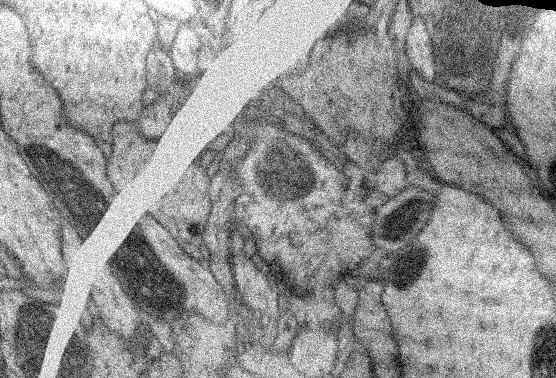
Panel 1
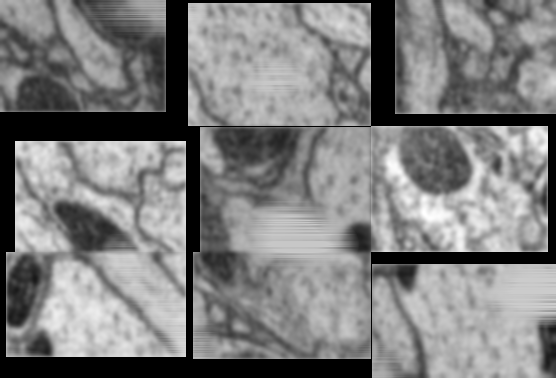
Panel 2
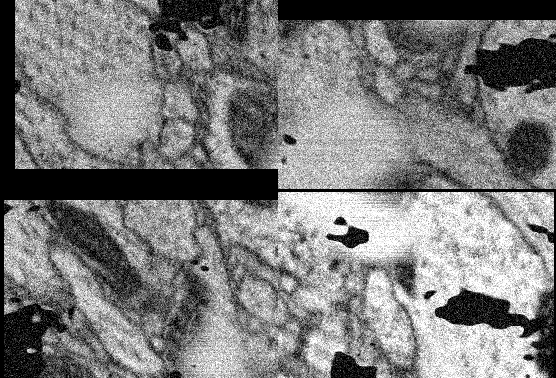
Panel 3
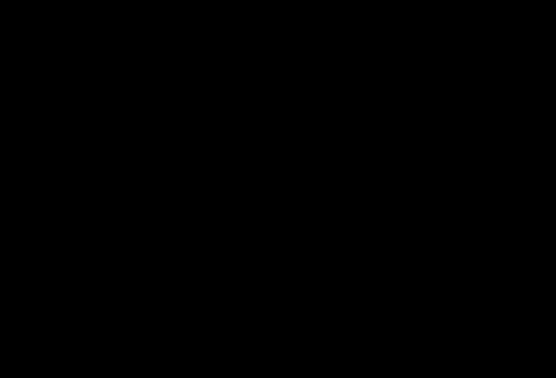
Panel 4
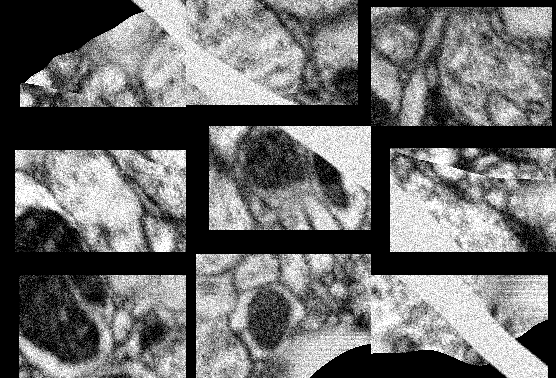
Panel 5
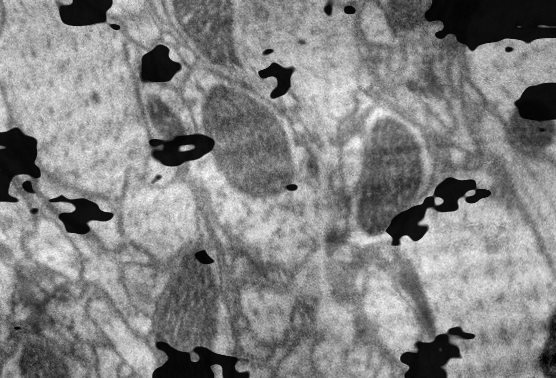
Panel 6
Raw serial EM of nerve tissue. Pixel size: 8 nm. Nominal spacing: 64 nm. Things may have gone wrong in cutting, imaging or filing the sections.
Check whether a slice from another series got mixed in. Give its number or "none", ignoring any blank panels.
5

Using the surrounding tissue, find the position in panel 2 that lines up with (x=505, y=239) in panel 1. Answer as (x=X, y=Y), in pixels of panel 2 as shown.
(x=109, y=296)

